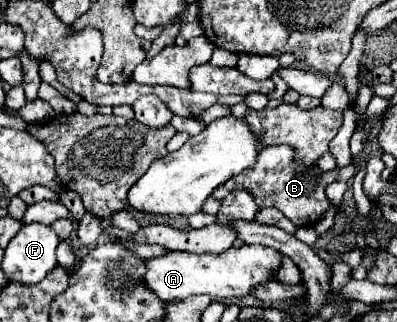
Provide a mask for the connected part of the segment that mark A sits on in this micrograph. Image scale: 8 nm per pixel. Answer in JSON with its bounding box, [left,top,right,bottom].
[147,246,283,302]

